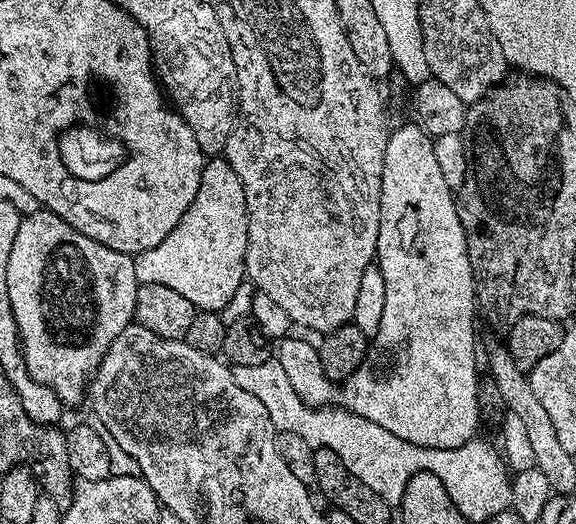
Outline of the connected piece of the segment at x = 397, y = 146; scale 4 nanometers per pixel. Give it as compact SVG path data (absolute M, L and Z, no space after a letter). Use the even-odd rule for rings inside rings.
M410 121L404 127L399 127L390 132L387 137L387 144L385 145L385 161L383 162L383 172L381 173L381 193L379 194L379 236L377 237L377 249L375 250L377 256L377 265L381 269L381 277L385 277L385 310L381 316L381 329L377 329L377 333L370 340L369 346L367 348L367 356L365 361L359 368L350 375L342 386L338 387L337 384L325 375L323 372L323 366L319 360L319 349L314 342L310 343L307 339L283 339L277 343L277 358L279 364L281 365L281 370L287 375L289 380L289 385L293 385L293 393L297 393L297 397L301 397L301 401L305 401L305 405L310 407L329 407L332 406L337 400L338 406L352 411L355 415L360 415L365 417L369 421L373 421L373 425L381 425L381 429L389 429L389 433L393 433L393 437L401 437L401 441L409 441L413 445L418 447L428 447L429 449L453 449L454 447L465 447L468 446L476 438L475 435L481 429L481 422L479 418L478 411L478 385L481 378L481 371L475 368L475 315L477 316L477 300L475 297L475 278L473 277L473 269L471 268L471 262L467 256L467 238L465 237L465 229L461 225L461 217L457 213L455 208L456 196L453 194L453 188L449 185L445 185L445 177L441 174L441 168L437 166L437 157L433 153L433 139L432 136L428 135L422 127L419 126L418 122Z

